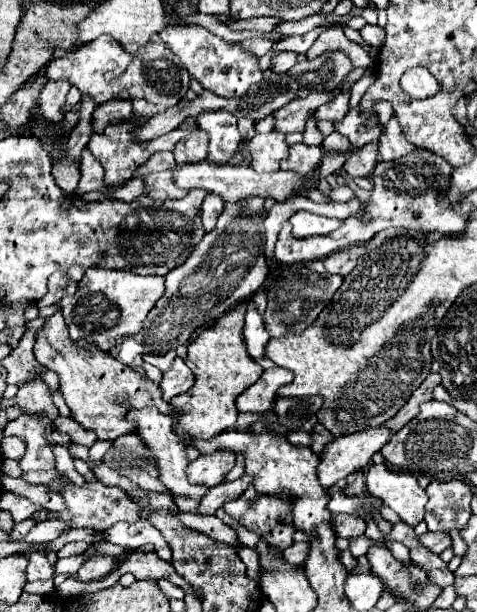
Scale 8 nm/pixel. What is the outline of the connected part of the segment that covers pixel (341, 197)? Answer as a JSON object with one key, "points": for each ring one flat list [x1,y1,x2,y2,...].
{"points":[[338,186,338,188,332,188,328,194,326,194,326,198,328,200,334,200,334,202,348,202,350,198,354,196,354,190,350,188,350,186]]}

